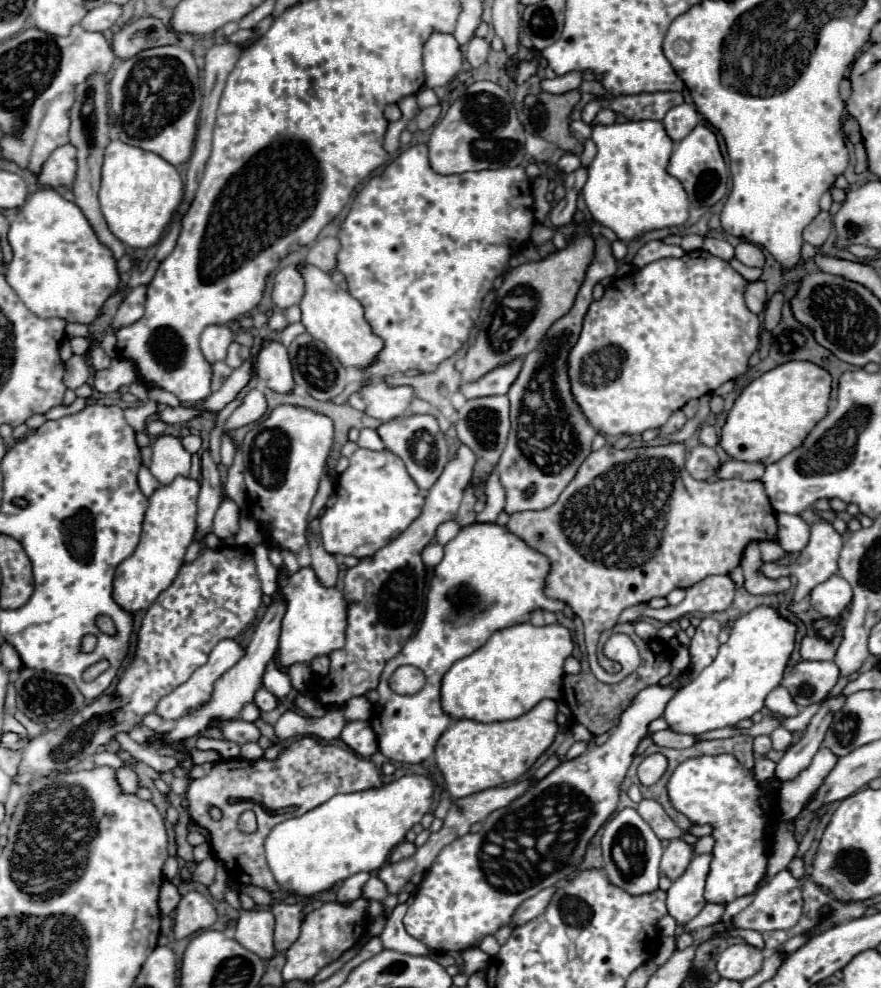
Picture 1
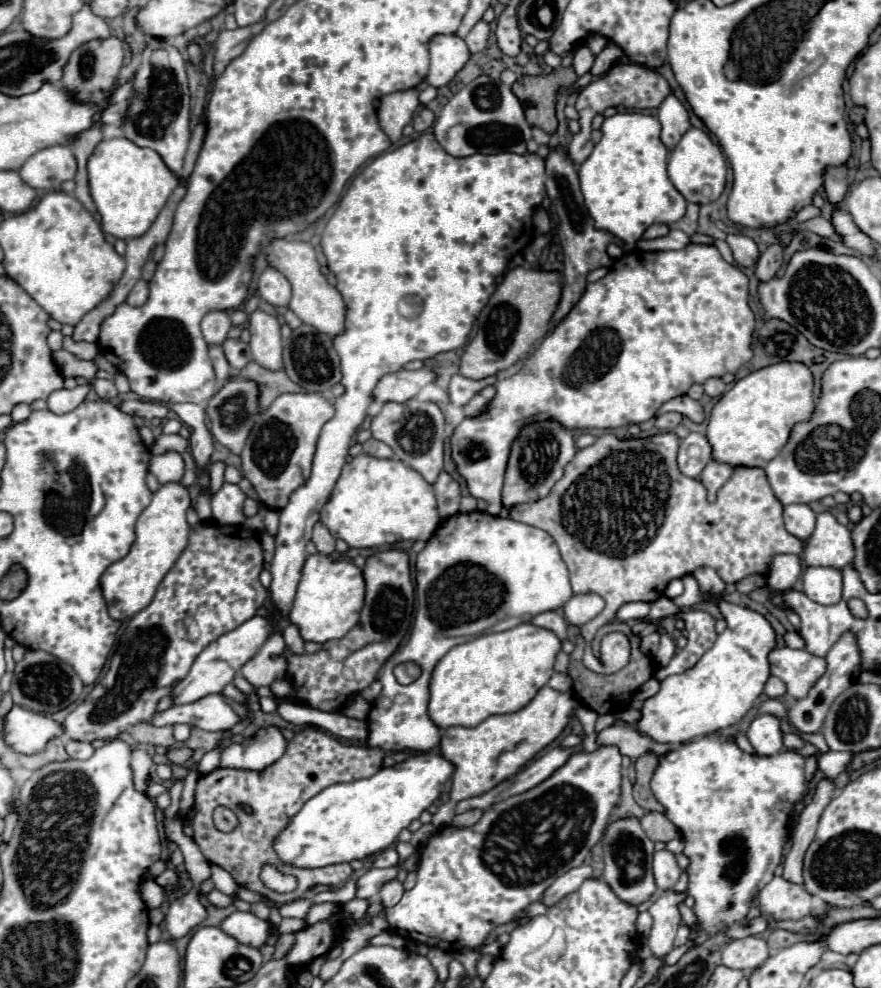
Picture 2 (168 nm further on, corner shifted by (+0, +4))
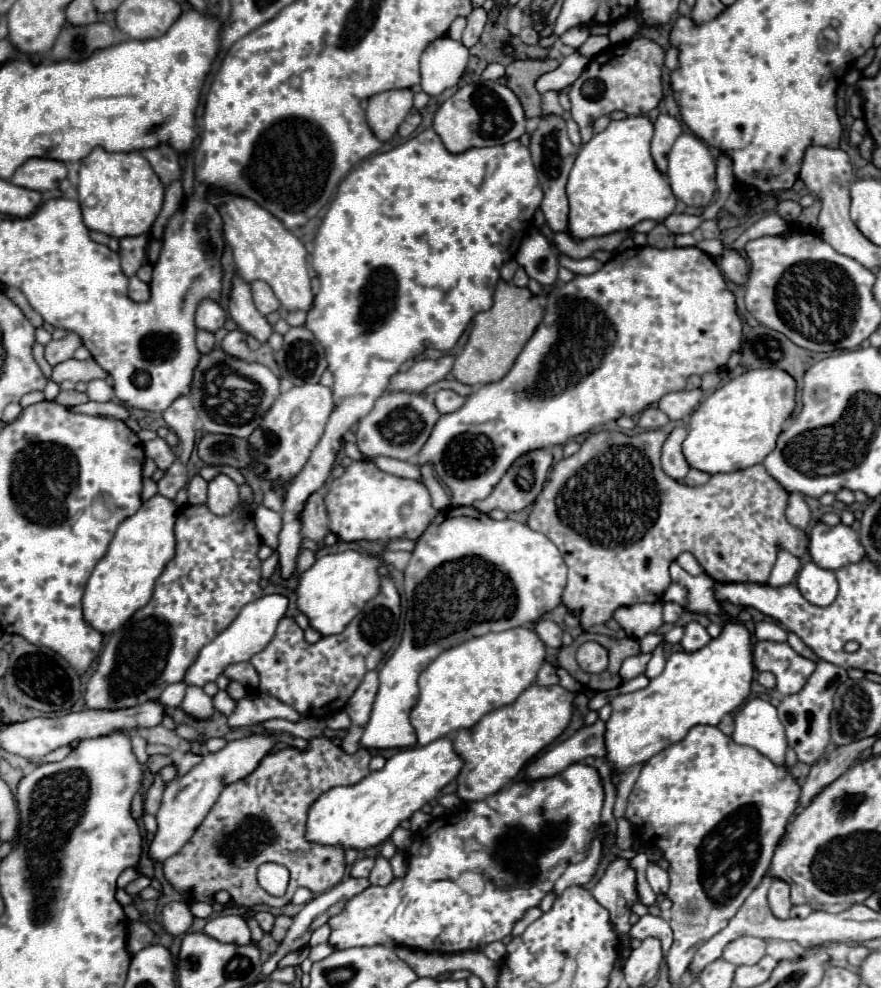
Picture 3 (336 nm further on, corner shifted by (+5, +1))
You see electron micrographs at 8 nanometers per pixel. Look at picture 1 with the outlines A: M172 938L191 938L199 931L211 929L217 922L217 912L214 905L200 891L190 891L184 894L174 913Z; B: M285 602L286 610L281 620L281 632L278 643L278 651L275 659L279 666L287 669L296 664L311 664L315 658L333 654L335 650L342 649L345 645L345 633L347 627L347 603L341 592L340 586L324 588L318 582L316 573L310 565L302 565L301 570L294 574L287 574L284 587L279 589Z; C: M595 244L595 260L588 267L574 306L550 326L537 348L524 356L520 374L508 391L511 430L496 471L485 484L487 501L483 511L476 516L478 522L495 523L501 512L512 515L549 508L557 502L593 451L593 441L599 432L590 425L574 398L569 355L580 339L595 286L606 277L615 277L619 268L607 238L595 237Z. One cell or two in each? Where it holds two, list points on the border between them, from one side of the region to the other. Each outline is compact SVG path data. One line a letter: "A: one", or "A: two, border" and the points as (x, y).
A: one
B: one
C: two, border (496, 472), (499, 484), (504, 492), (503, 511)

